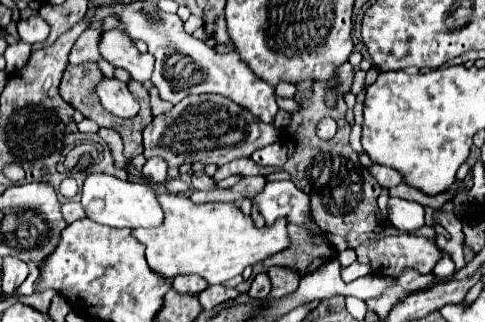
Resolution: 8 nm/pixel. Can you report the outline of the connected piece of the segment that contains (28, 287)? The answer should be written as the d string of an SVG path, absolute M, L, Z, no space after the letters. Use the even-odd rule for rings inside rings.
M29 262L28 264L30 274L24 283L18 288L18 292L21 295L31 295L34 293L34 283L39 276L39 270L34 262Z

